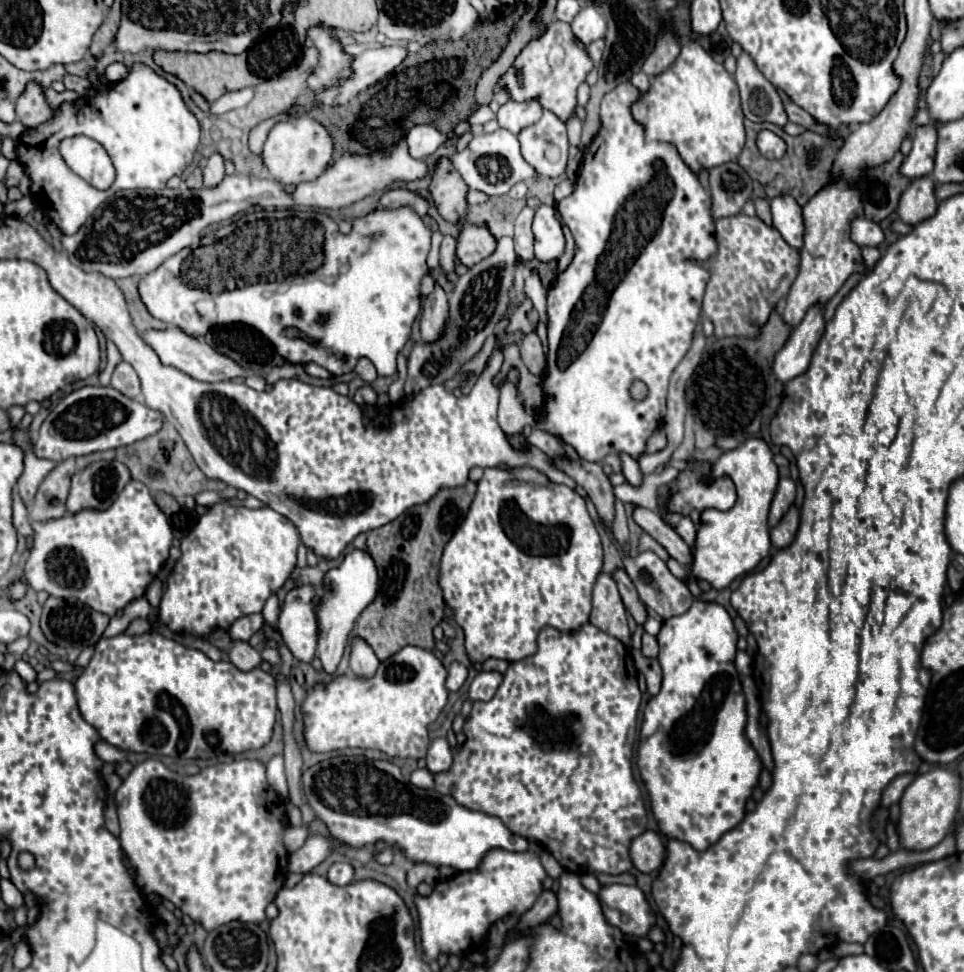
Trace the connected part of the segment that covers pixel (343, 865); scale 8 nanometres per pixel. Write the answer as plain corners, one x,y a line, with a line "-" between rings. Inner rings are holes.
336,862
330,866
328,870
328,882
336,884
336,886
346,886
348,882
352,882
352,876
354,876
354,870
348,862

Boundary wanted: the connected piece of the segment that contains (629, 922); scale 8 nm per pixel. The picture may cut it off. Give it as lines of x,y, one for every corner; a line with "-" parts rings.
608,884
598,892
598,900
602,902
602,912
608,924
620,928
624,934
632,936
646,936
650,926
654,924
654,914
650,910
650,904
646,902
642,890
634,884

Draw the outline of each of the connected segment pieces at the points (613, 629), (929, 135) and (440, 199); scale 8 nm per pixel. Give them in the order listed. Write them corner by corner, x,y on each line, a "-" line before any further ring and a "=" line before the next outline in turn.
600,574
592,590
590,624
630,646
630,630
626,624
626,608
610,574
=
934,122
916,128
912,150
902,164
902,174
906,178
920,178
932,174
936,142
938,142
938,128
=
440,158
434,168
430,194
444,220
458,222
466,214
466,190
466,182
450,164
450,160

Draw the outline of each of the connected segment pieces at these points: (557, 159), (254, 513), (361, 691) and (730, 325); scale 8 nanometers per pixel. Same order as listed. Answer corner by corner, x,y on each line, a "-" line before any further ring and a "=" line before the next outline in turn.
544,110
540,122
526,126
518,134
524,160
540,174
548,178
558,178
566,170
568,160
568,138
566,124
=
228,502
208,506
206,514
196,520
192,530
180,542
182,556
180,560
176,560
166,580
166,590
158,606
160,622
174,634
192,634
204,638
216,628
228,630
242,616
262,612
262,606
268,596
276,594
296,568
298,544
300,538
294,524
282,514
270,510
268,506
256,510
232,506
=
404,646
398,654
394,654
394,658
382,662
376,676
370,680
336,676
326,684
314,686
302,704
308,748
312,752
330,752
338,748
374,748
392,758
424,758
430,744
428,726
442,714
448,700
448,690
444,684
446,676
446,668
430,650
=
744,212
730,216
730,218
718,218
716,220
716,238
718,238
718,254
706,262
706,268
710,270
710,282
706,286
702,314
712,320
716,338
724,336
756,336
758,328
768,320
770,312
776,308
778,300
790,290
792,280
798,274
798,252
788,246
778,230
772,226
766,226
760,218
750,218

